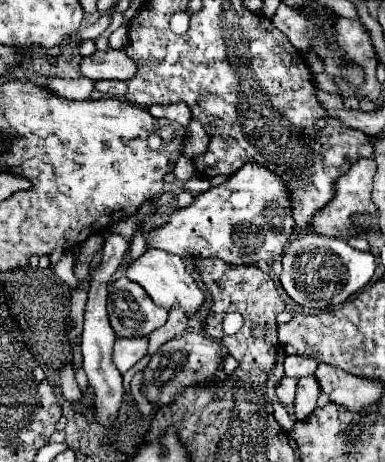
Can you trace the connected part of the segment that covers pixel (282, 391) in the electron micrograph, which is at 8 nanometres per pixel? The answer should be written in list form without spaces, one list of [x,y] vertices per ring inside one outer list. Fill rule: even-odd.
[[[283,378],[277,384],[277,398],[285,407],[292,406],[295,399],[295,390],[297,390],[297,380],[295,378]]]

